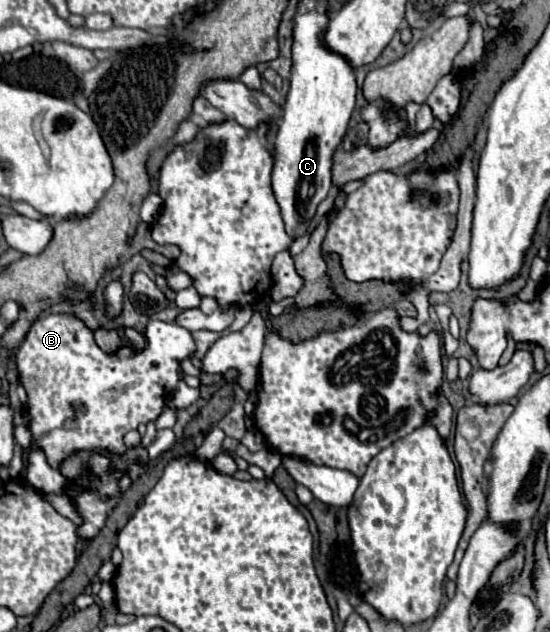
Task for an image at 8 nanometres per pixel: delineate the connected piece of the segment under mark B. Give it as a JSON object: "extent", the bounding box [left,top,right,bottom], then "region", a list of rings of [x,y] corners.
{"extent":[16,312,196,470],"region":[[[68,312],[68,314],[48,314],[46,318],[36,320],[34,326],[30,328],[30,332],[28,332],[24,344],[20,346],[20,350],[18,350],[18,354],[16,354],[20,384],[24,386],[24,390],[26,390],[26,394],[28,394],[26,414],[30,416],[28,426],[30,426],[30,432],[34,434],[34,446],[38,446],[38,450],[46,450],[46,458],[50,458],[50,466],[58,466],[58,470],[60,470],[60,464],[62,464],[64,460],[68,460],[72,454],[76,454],[76,452],[80,452],[80,450],[86,450],[86,452],[104,452],[104,454],[112,454],[112,456],[122,456],[122,454],[126,454],[126,450],[128,450],[126,444],[124,444],[126,432],[136,430],[140,424],[148,424],[148,422],[158,420],[158,416],[160,416],[162,410],[164,410],[164,404],[170,400],[170,390],[174,390],[176,384],[178,384],[178,380],[180,380],[180,376],[178,376],[178,366],[180,366],[180,362],[182,362],[186,356],[190,356],[194,350],[196,350],[196,346],[194,346],[194,340],[192,340],[190,332],[188,332],[186,328],[182,328],[182,326],[178,326],[178,324],[170,324],[170,322],[150,320],[150,322],[146,324],[144,348],[142,348],[142,350],[136,350],[132,344],[128,344],[128,346],[120,346],[116,352],[108,354],[108,352],[104,352],[104,350],[96,344],[94,336],[92,336],[92,330],[84,324],[84,320],[78,318],[78,316],[72,314],[72,312]]]}

